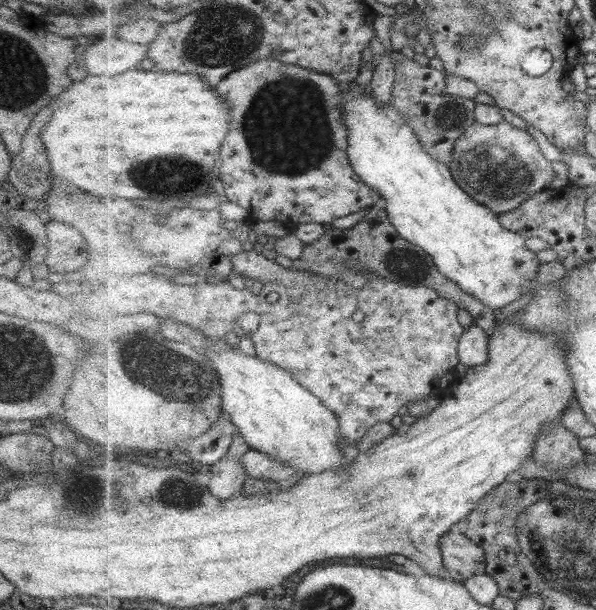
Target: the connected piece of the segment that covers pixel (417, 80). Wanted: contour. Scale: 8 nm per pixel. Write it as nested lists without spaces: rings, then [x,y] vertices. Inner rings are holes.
[[[405,59],[398,63],[397,76],[393,105],[412,123],[416,136],[424,143],[424,150],[446,166],[452,166],[456,143],[477,123],[478,103],[446,93],[447,74],[430,65],[424,66],[412,59]]]

